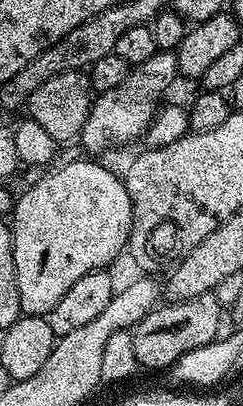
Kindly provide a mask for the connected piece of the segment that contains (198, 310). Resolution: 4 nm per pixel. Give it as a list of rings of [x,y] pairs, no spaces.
[[[213,292],[201,294],[200,296],[192,296],[183,302],[173,300],[167,301],[165,304],[159,305],[150,311],[148,316],[144,316],[144,320],[140,320],[138,325],[133,327],[132,337],[134,339],[134,351],[136,352],[136,360],[139,367],[145,368],[150,372],[162,372],[172,367],[174,362],[178,361],[180,356],[186,352],[190,352],[194,348],[203,347],[209,342],[215,341],[219,337],[218,329],[222,326],[222,314],[224,308],[216,300]]]

